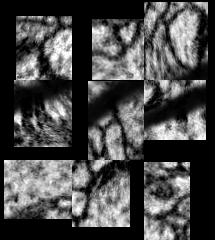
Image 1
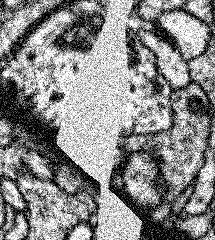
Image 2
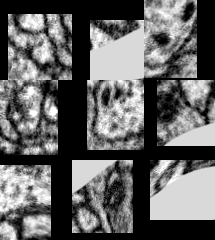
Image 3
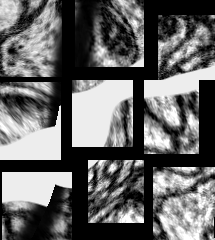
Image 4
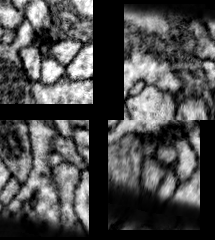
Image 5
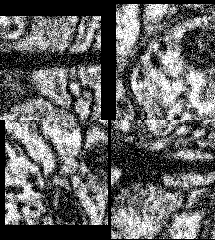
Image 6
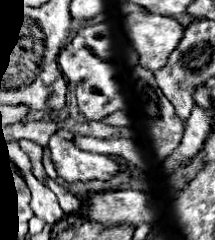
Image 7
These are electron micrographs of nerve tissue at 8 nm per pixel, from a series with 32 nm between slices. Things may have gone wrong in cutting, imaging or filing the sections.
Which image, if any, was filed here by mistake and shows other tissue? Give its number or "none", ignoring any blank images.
5

